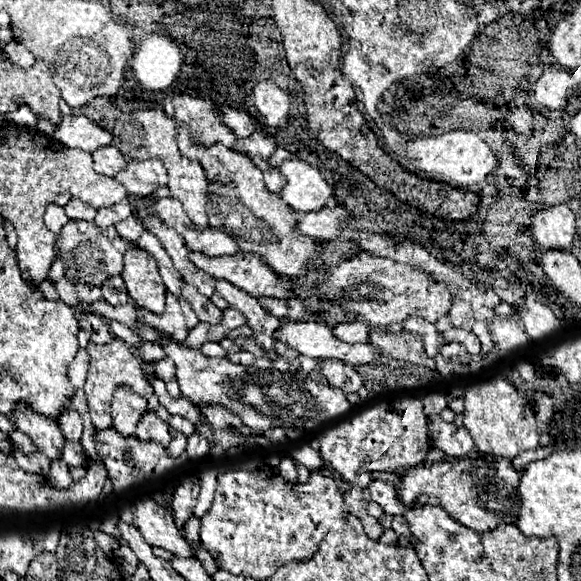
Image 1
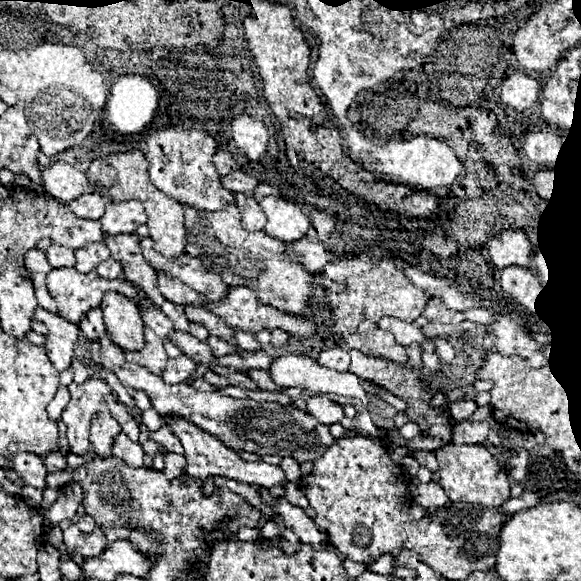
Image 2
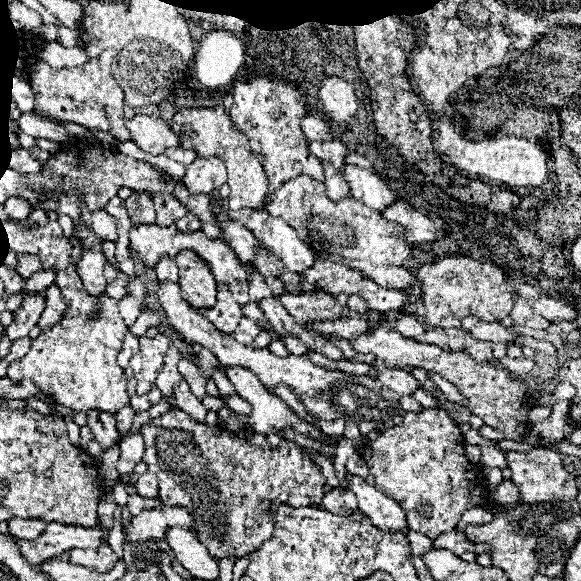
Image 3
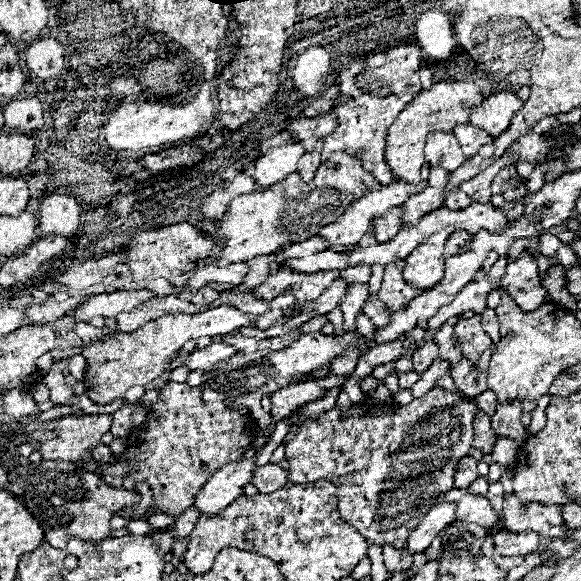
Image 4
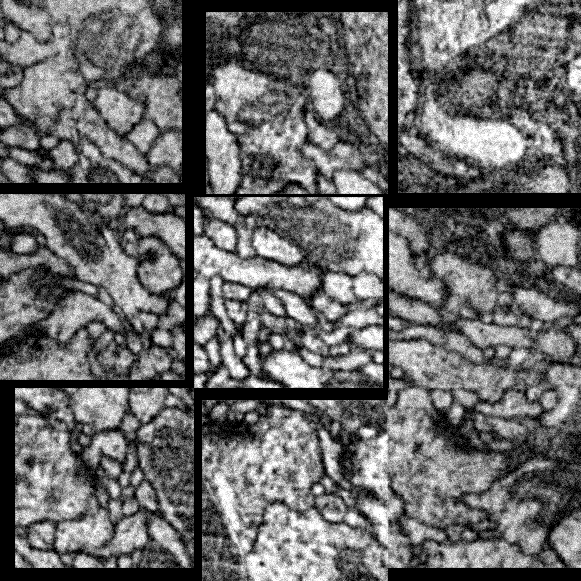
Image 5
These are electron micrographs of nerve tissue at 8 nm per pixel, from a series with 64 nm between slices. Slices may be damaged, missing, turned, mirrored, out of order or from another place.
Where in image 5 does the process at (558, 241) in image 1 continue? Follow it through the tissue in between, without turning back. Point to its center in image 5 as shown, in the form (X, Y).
(557, 243)

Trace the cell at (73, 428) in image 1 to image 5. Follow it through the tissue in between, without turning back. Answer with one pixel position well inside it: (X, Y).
(129, 426)

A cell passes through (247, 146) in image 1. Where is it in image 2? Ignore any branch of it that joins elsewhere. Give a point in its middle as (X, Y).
(237, 182)

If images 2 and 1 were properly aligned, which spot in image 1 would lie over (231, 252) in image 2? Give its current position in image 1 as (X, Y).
(254, 219)

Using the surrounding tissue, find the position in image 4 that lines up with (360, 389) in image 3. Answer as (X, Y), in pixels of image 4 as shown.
(256, 363)

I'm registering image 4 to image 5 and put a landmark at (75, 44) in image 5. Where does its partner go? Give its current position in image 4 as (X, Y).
(537, 44)

